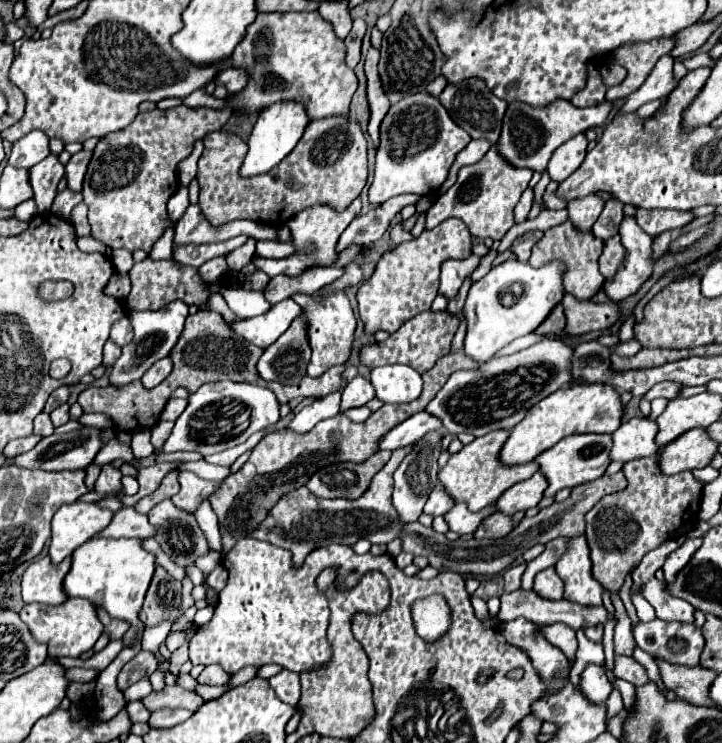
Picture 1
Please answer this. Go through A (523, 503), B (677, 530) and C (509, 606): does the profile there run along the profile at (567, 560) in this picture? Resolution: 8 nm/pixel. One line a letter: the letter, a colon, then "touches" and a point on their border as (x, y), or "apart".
A: apart
B: touches (591, 562)
C: touches (579, 604)

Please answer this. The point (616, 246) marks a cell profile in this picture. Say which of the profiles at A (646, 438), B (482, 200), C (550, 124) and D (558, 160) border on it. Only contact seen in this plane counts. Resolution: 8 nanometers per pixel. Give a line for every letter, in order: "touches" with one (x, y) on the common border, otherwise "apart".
A: apart
B: apart
C: apart
D: apart

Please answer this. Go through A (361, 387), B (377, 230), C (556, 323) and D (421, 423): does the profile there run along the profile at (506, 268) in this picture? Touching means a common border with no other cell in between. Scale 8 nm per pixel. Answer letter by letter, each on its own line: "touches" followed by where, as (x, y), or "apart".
A: apart
B: apart
C: touches (547, 316)
D: apart

